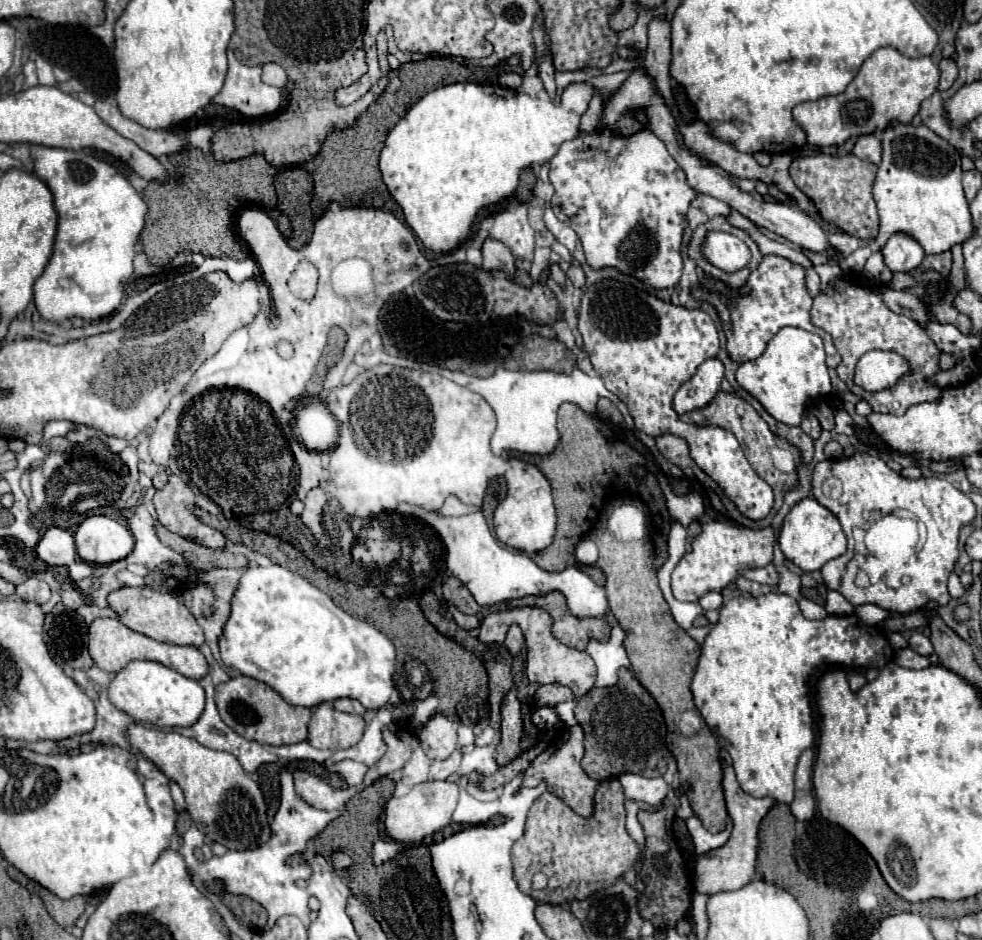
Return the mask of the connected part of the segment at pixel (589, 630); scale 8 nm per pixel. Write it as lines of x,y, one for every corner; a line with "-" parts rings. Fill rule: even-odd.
551,591
541,595
541,607
549,609
553,615
553,633
561,643
573,649
585,649
589,639
607,639
609,625
597,617
575,617
565,601
565,595

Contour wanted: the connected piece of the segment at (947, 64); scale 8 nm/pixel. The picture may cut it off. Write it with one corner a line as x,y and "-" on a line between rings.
941,59
939,63
939,69
941,69
941,77
939,77
939,91
947,91
953,81
957,79
957,65
953,59

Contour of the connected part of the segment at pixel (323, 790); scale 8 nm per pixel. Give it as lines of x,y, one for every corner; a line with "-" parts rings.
297,771
295,775
295,787
297,793
313,807
317,809
325,809
325,811
333,811
333,809
341,809
351,797
349,797
349,789
333,789
325,779
311,775
307,771

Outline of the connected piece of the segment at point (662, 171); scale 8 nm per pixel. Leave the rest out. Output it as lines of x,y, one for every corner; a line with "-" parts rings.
635,111
637,121
643,125
641,131
621,137
613,129
595,129
591,133
581,131
575,139
565,141
557,155
549,161
551,171
549,179
555,187
555,195
561,201
571,201
577,207
577,213
569,217
571,229
579,235
587,263
593,269
617,267
623,273
635,275
641,281
647,281
655,289
673,287
683,269
681,261
681,235
687,227
685,215
691,201
697,197
697,191
689,187
683,169
669,155
667,147
653,135
647,127
645,111

